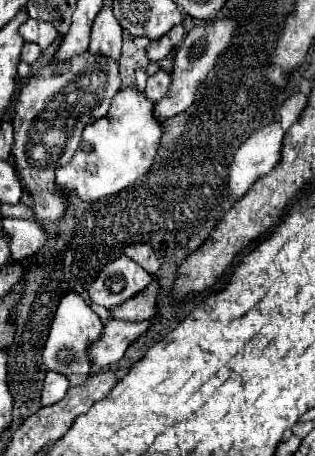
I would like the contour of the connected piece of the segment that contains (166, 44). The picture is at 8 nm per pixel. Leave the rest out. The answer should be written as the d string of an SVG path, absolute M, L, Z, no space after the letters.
M164 35L162 39L156 39L150 43L148 47L148 59L150 61L160 61L160 59L166 59L170 53L172 53L172 43L170 43L170 37Z

